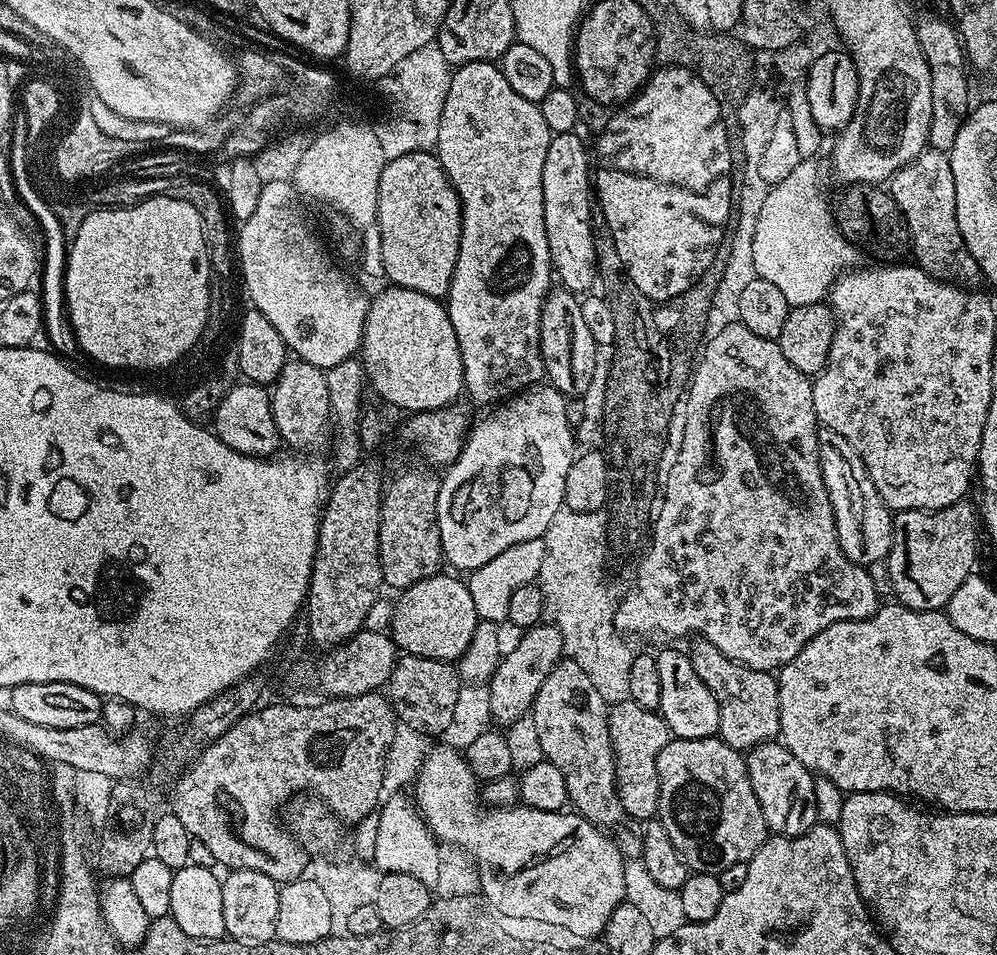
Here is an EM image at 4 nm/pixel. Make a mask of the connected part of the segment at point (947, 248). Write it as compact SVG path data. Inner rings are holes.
M925 150L919 152L902 170L892 175L890 181L892 197L904 216L908 227L910 252L915 263L925 268L932 276L949 282L972 286L981 279L978 262L966 250L962 242L962 230L958 230L958 214L954 202L954 174L950 170L947 152Z

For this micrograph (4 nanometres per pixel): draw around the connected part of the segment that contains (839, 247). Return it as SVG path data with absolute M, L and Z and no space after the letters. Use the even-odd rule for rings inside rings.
M816 158L801 160L782 182L771 185L755 222L751 249L756 276L777 286L792 308L821 303L837 277L864 260L860 248L850 243L835 224L824 198L824 170L819 162Z

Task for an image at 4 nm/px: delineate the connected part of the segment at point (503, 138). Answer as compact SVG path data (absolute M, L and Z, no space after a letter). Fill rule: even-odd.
M479 60L461 64L453 71L434 154L460 199L462 234L446 307L462 354L464 392L478 404L499 405L545 379L540 319L544 300L554 284L554 269L550 242L546 242L542 166L546 166L546 150L550 150L553 135L539 103L522 98L495 63Z

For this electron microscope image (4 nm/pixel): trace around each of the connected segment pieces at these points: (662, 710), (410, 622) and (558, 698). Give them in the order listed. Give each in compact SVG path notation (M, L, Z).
M664 646L655 653L655 657L658 662L658 679L662 685L658 711L666 722L669 733L678 740L710 738L717 735L720 730L718 702L706 686L706 682L698 678L687 651L679 652L676 646Z
M437 574L399 593L400 601L392 612L390 635L401 653L449 662L459 661L470 646L480 624L467 583L459 575Z
M564 658L548 675L546 682L542 682L542 690L538 690L530 713L543 759L562 770L571 807L601 830L620 828L626 821L624 807L616 793L616 755L612 752L612 739L608 729L609 711L610 705L598 690L594 690L594 682L590 682L582 666L578 666L572 658Z

